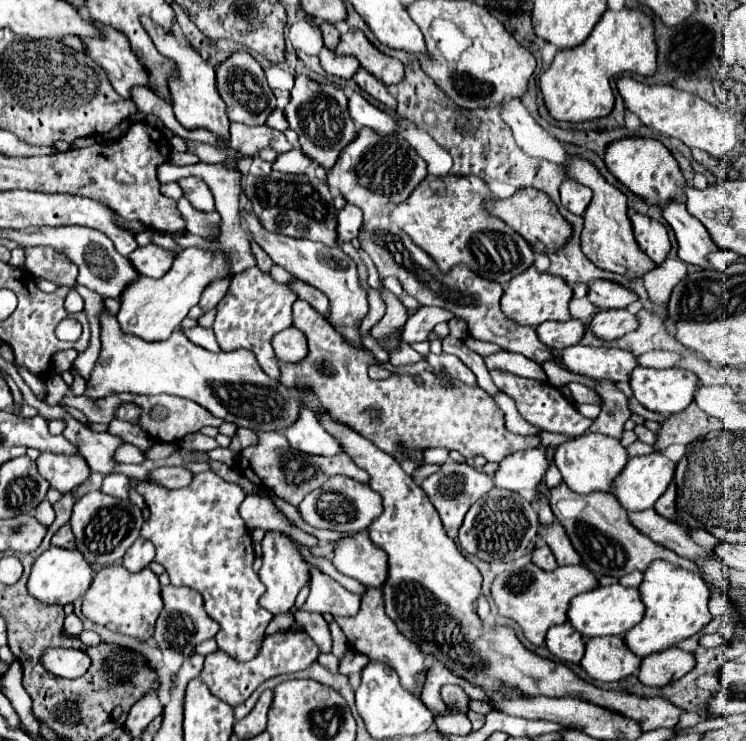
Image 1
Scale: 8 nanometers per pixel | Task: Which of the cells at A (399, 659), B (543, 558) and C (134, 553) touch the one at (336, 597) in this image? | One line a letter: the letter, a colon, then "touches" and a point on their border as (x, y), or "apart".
A: touches (351, 615)
B: apart
C: apart

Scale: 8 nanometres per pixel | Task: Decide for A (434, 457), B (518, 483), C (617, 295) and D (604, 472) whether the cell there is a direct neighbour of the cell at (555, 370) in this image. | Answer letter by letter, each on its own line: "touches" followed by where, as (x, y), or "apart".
A: apart
B: apart
C: apart
D: apart

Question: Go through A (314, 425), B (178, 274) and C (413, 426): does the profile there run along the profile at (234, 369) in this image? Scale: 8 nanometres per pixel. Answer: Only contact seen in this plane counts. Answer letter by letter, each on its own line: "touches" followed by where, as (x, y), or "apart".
A: touches (295, 419)
B: touches (141, 337)
C: touches (286, 386)

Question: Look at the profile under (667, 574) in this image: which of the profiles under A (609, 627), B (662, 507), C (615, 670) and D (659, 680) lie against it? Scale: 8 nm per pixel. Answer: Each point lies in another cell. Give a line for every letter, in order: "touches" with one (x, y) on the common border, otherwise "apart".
A: touches (642, 616)
B: apart
C: touches (630, 649)
D: touches (659, 651)

